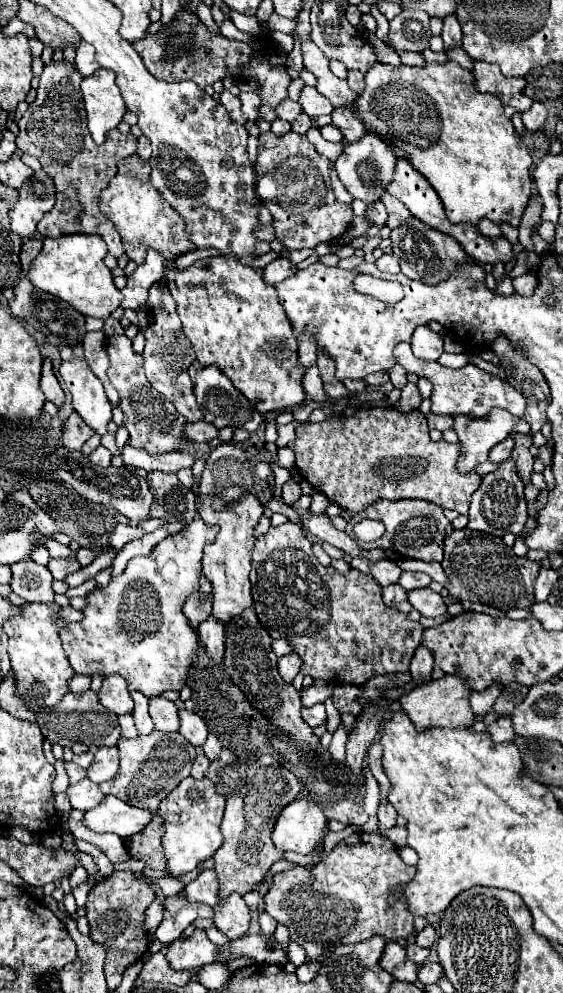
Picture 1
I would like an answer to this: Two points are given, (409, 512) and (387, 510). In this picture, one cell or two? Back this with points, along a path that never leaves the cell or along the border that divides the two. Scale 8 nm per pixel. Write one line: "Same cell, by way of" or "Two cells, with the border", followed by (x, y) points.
Same cell, by way of (398, 517)

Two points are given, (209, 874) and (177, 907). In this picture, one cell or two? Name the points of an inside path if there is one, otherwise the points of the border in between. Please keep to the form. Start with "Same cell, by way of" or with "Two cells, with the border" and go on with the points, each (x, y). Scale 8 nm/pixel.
Two cells, with the border (180, 894), (186, 901), (188, 901), (188, 903), (201, 903), (209, 905), (213, 908)

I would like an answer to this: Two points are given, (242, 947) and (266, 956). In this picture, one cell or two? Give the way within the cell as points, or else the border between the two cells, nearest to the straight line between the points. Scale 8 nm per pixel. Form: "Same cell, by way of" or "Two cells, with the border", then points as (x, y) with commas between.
Same cell, by way of (254, 951)

